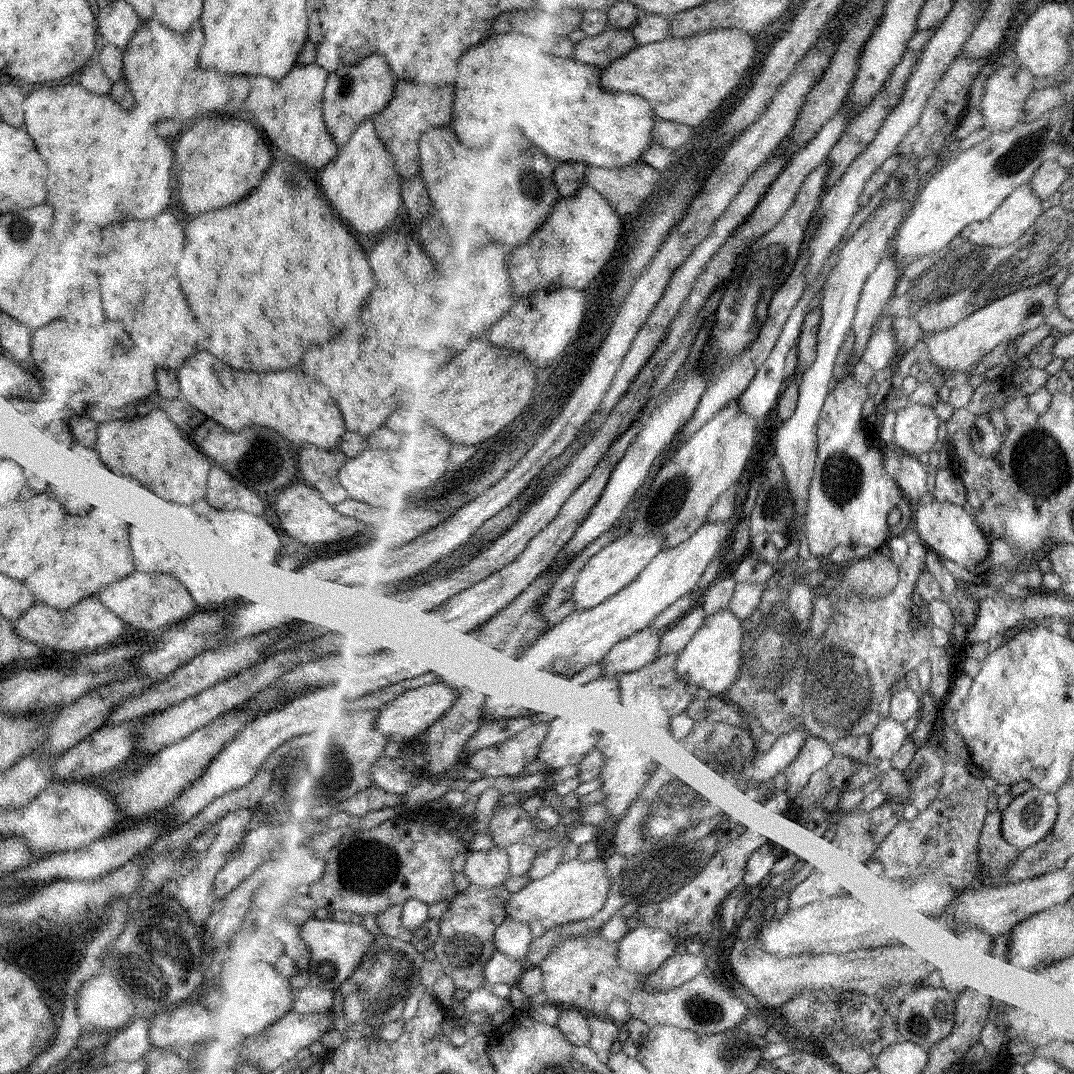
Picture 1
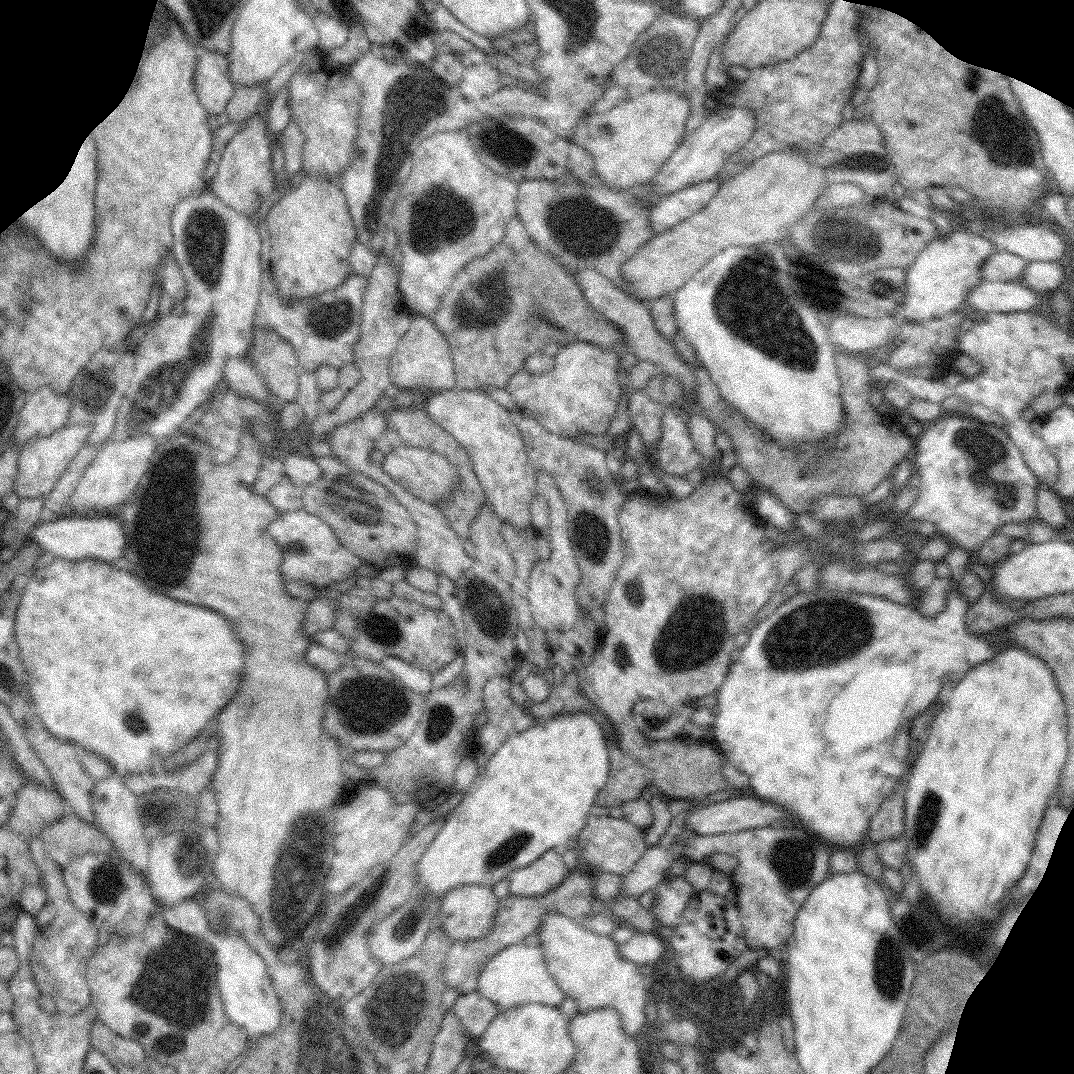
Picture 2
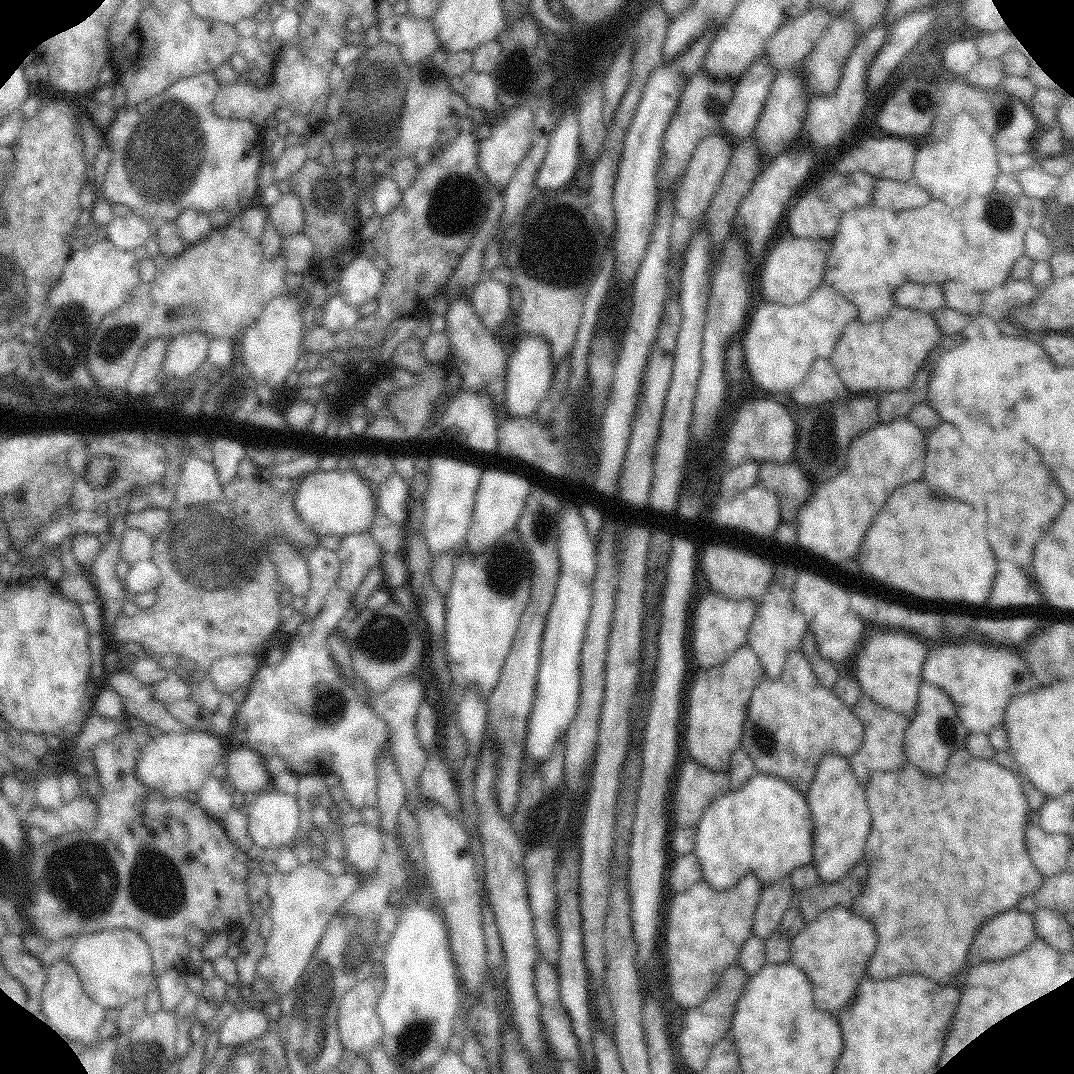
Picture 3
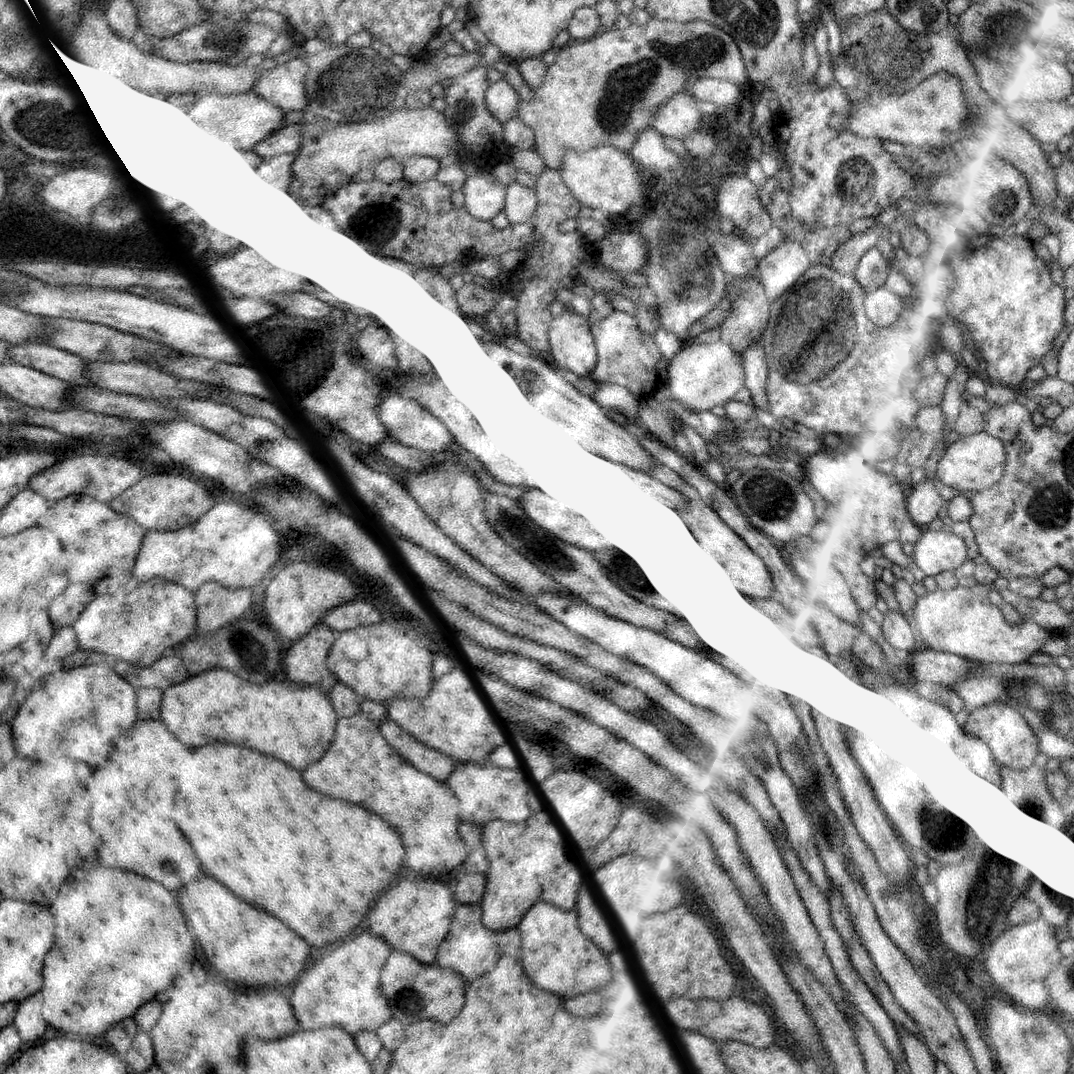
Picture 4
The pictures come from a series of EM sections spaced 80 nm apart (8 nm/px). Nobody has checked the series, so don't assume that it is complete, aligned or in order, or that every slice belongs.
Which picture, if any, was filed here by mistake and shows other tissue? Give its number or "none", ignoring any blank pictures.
2

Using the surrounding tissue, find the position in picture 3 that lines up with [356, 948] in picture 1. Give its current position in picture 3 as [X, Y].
[417, 117]

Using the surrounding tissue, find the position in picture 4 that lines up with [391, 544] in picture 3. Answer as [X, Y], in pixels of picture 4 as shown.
[687, 442]

